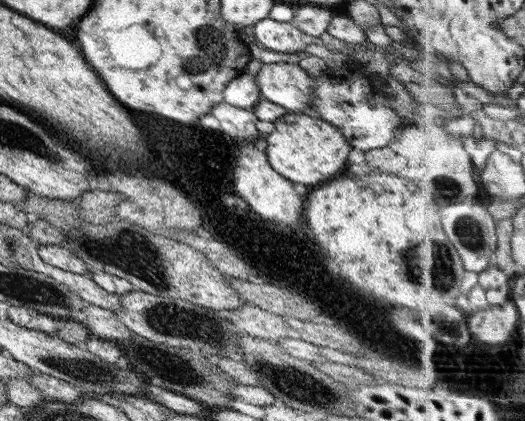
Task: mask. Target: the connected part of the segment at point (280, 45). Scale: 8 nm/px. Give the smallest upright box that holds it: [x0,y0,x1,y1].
[252,17,323,53]

